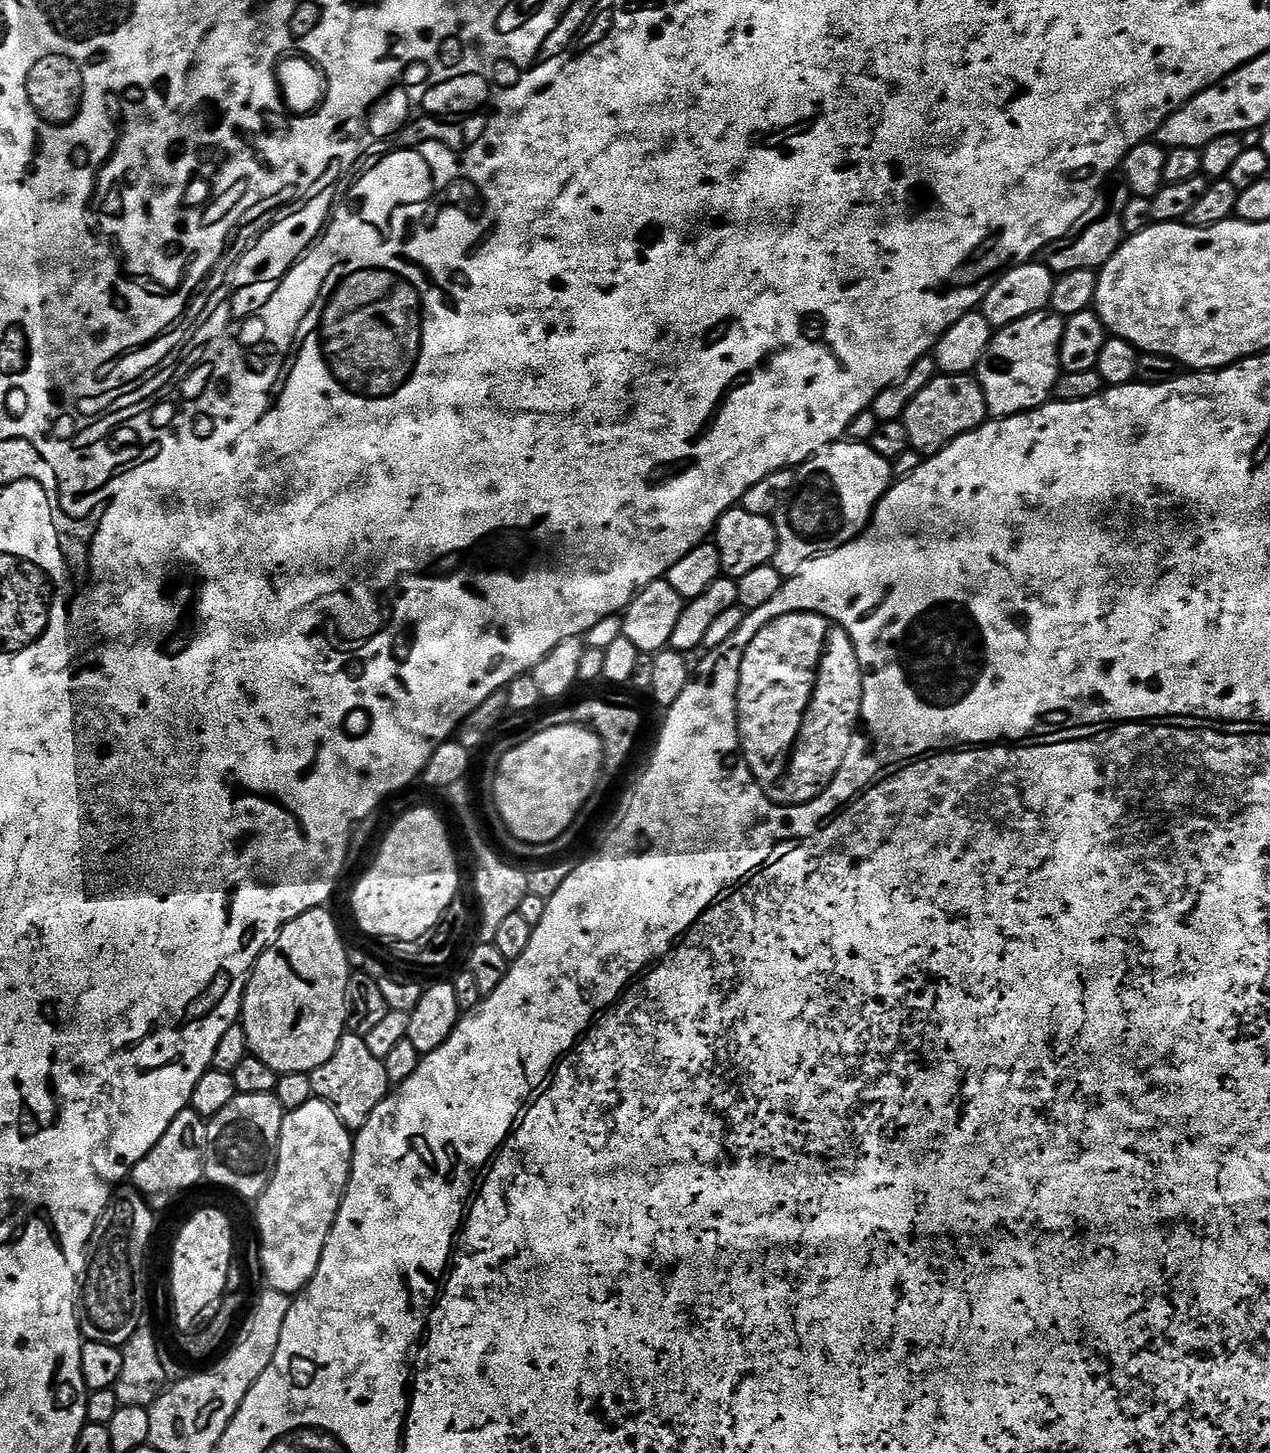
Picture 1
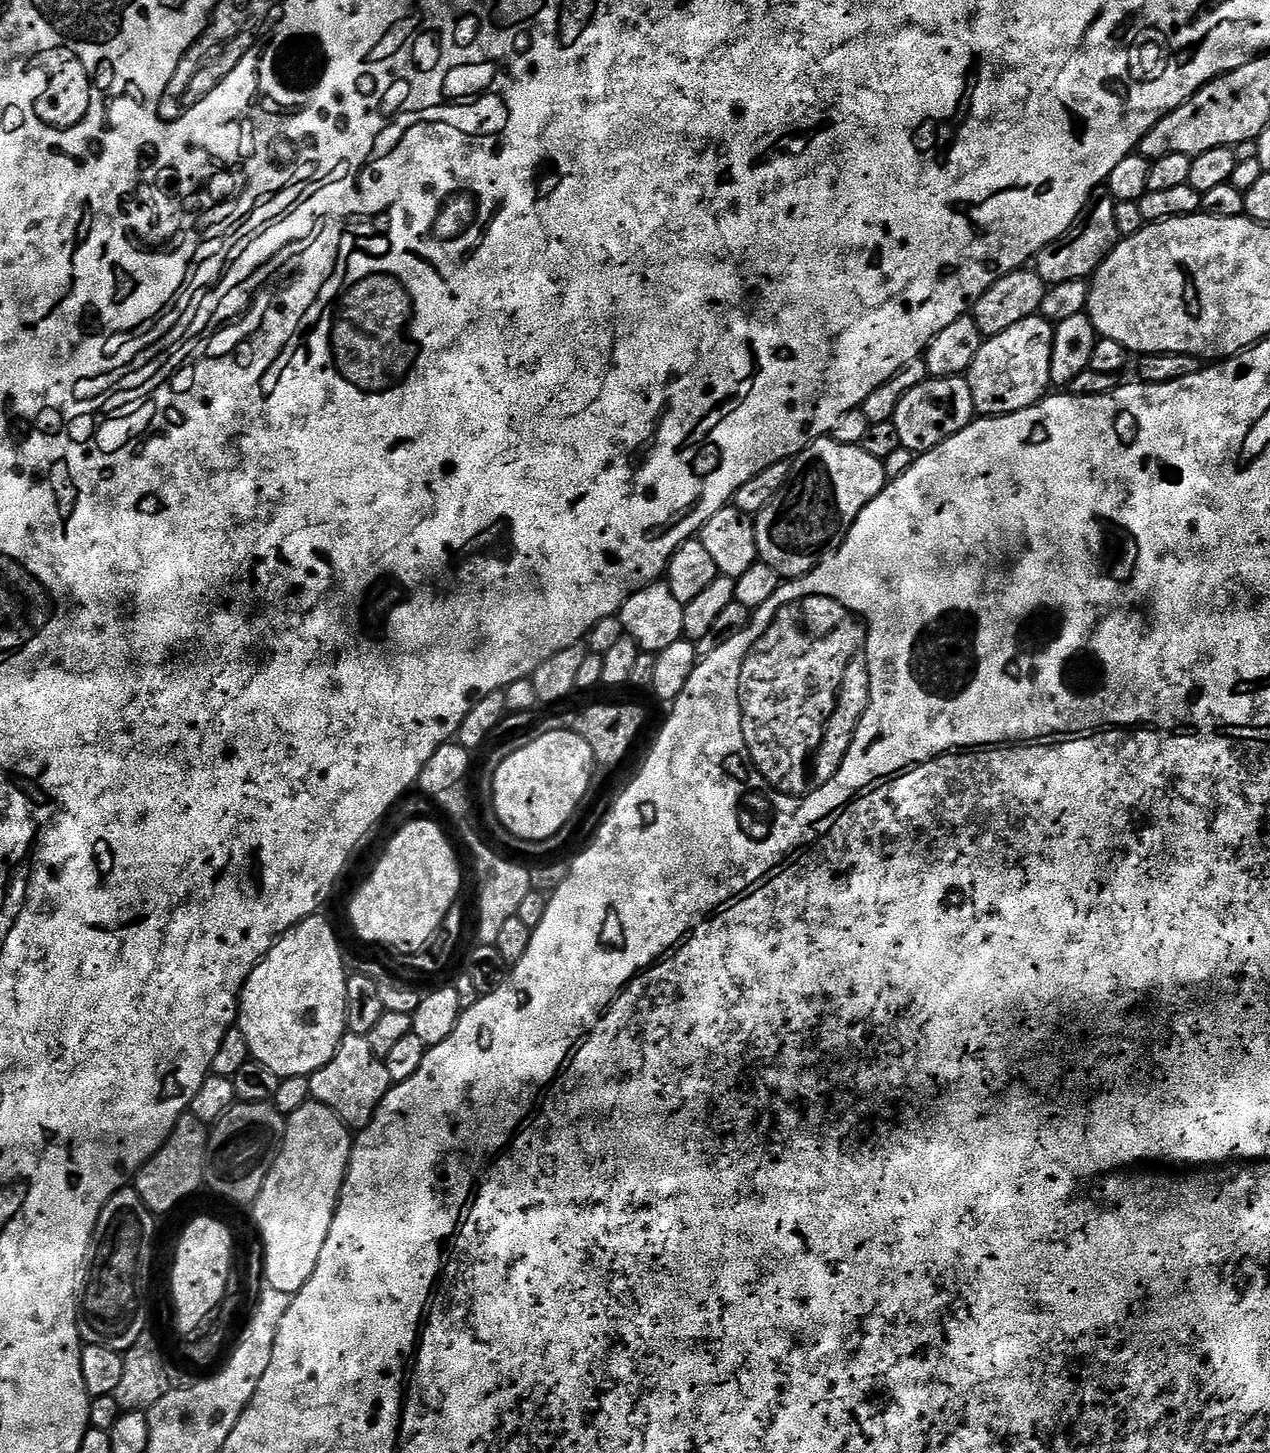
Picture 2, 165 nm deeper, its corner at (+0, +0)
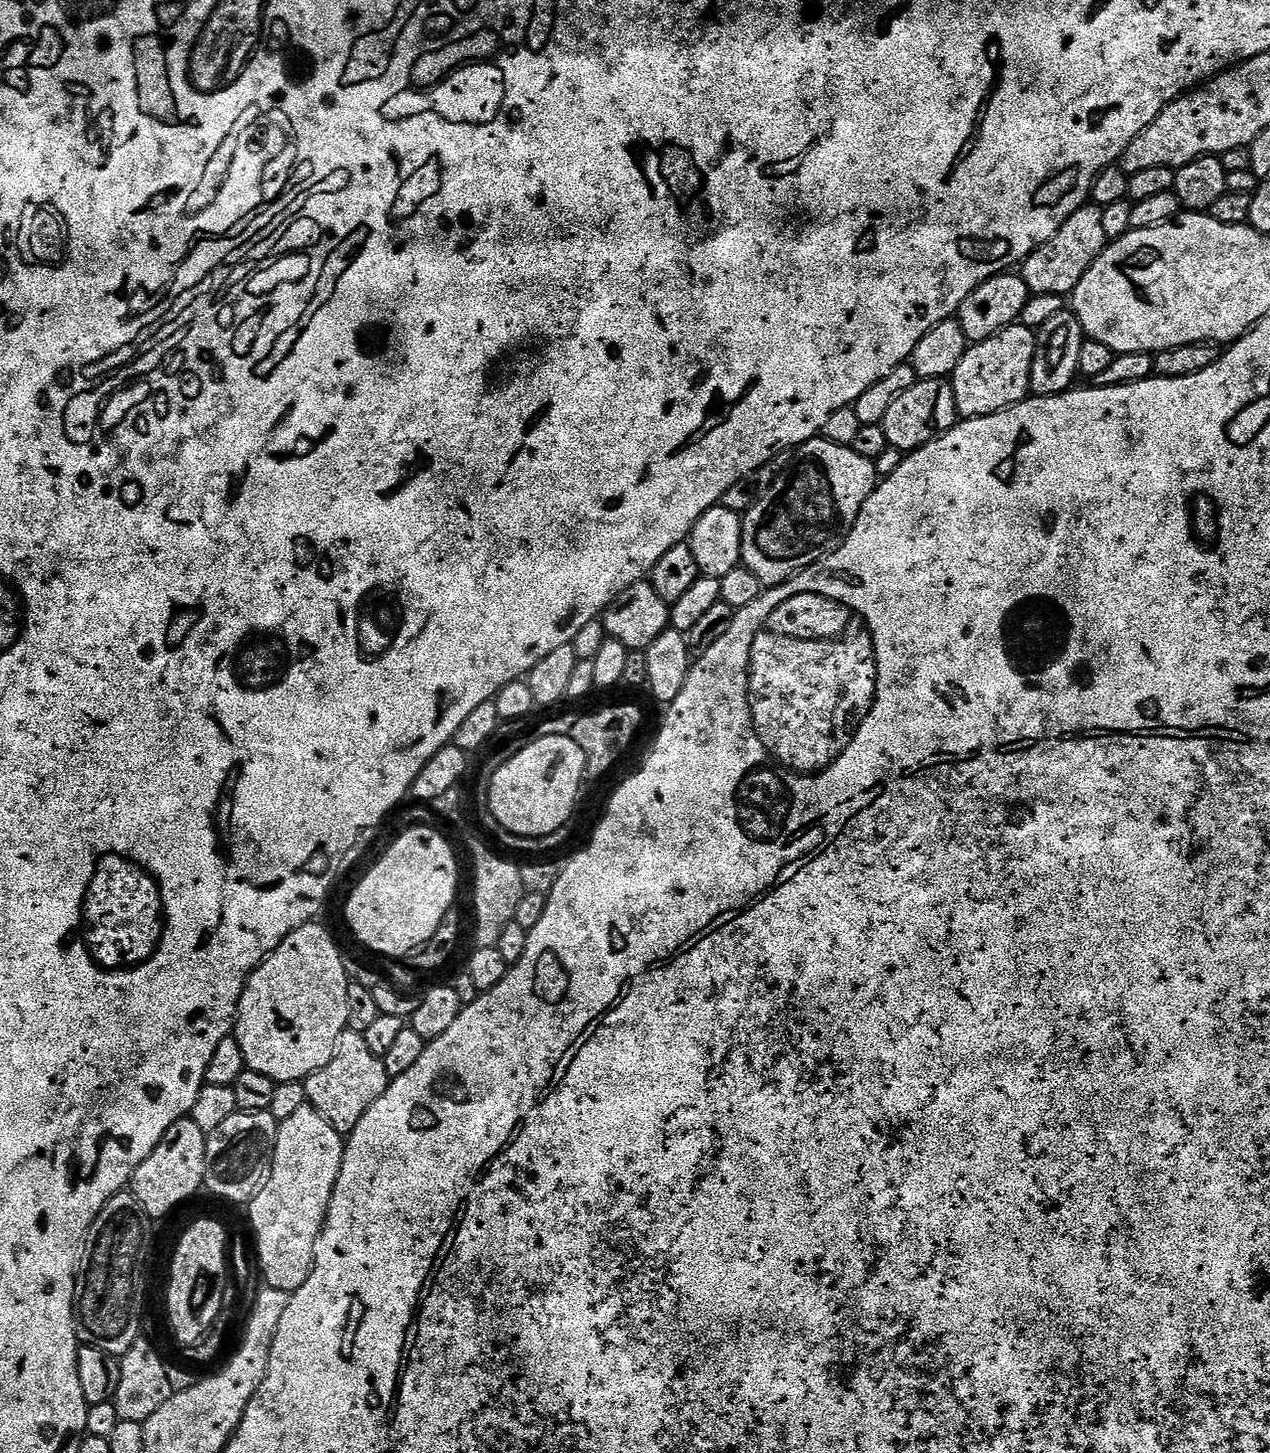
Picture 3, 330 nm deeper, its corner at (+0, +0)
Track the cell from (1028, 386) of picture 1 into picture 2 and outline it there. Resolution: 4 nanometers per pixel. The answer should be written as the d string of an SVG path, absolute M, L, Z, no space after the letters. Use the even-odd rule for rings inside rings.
M1039 314L1010 326L1010 330L1002 330L1002 334L987 337L966 373L977 413L984 418L1014 414L1049 395L1053 387L1050 378L1053 346L1054 325Z

